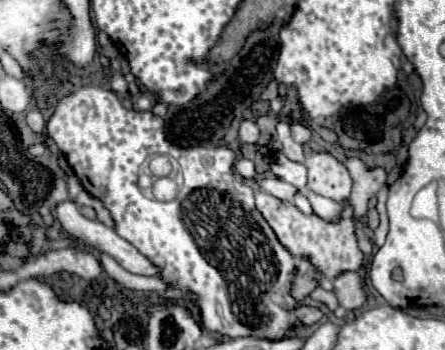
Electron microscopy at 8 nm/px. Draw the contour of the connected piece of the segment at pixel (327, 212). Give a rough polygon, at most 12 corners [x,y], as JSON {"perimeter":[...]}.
{"perimeter":[[315,192],[307,198],[319,218],[339,222],[341,202],[323,198]]}

